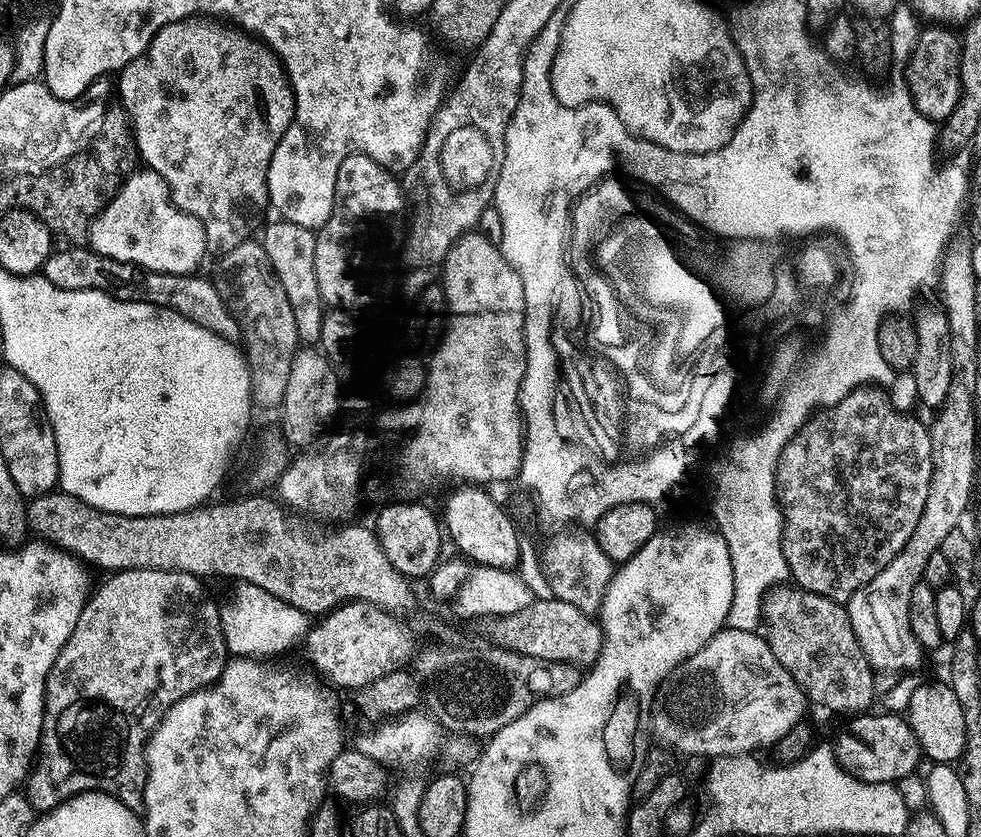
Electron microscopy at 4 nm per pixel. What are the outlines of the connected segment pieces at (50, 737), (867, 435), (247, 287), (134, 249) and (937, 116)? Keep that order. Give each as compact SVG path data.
M126 570L114 572L107 577L109 580L100 589L93 591L84 602L84 609L74 626L74 634L62 646L58 658L44 684L44 725L40 731L40 747L38 755L28 773L26 795L33 813L43 814L56 808L72 796L83 792L105 792L118 798L130 810L139 813L144 807L144 787L146 786L146 766L144 765L144 745L153 730L160 725L160 719L167 714L170 706L174 706L182 698L199 688L206 688L219 678L224 665L230 659L227 644L223 638L220 625L221 605L212 601L204 593L205 581L189 572L167 572L166 570Z
M861 386L855 388L846 398L836 403L821 407L813 411L808 420L786 442L782 454L776 463L776 501L780 503L780 513L784 519L782 530L782 550L788 563L789 577L794 581L796 587L805 588L814 594L822 594L822 598L830 598L846 602L866 582L870 582L910 542L910 534L914 534L914 526L918 526L918 518L922 518L922 510L926 506L926 494L930 494L930 478L932 477L932 433L929 425L920 420L915 420L912 414L901 410L893 403L893 397L880 386Z
M259 239L234 246L234 250L215 262L216 289L240 327L242 351L250 370L253 405L257 409L279 409L284 402L286 382L290 379L290 362L294 362L298 347L294 310L290 310L286 290L282 290L282 282L278 282L278 274L274 274L274 266L270 258L266 258L266 250Z
M137 170L125 179L116 196L93 220L87 243L106 258L166 274L195 273L208 252L202 222L180 207L168 184L151 170Z
M932 26L923 29L916 41L915 49L907 57L906 63L906 91L910 93L915 108L931 122L943 122L960 97L960 58L962 47L959 37L950 33L949 29Z

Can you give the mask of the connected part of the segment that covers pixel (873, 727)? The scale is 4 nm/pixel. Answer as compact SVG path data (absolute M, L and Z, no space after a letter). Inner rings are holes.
M856 714L851 717L848 728L844 728L836 736L834 751L836 762L839 768L846 770L848 775L858 778L867 784L895 784L896 781L913 775L916 768L922 761L920 744L916 741L914 730L909 726L907 719L903 715L877 714L878 716L868 716L869 714Z

